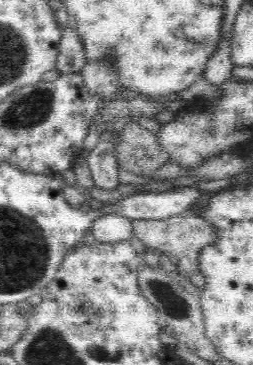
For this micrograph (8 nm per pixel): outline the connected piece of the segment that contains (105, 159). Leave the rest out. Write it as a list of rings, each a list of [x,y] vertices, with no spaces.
[[[112,126],[100,133],[96,146],[90,151],[87,159],[94,186],[103,190],[113,190],[119,186],[117,179],[117,159],[115,159],[116,147],[110,142]]]

